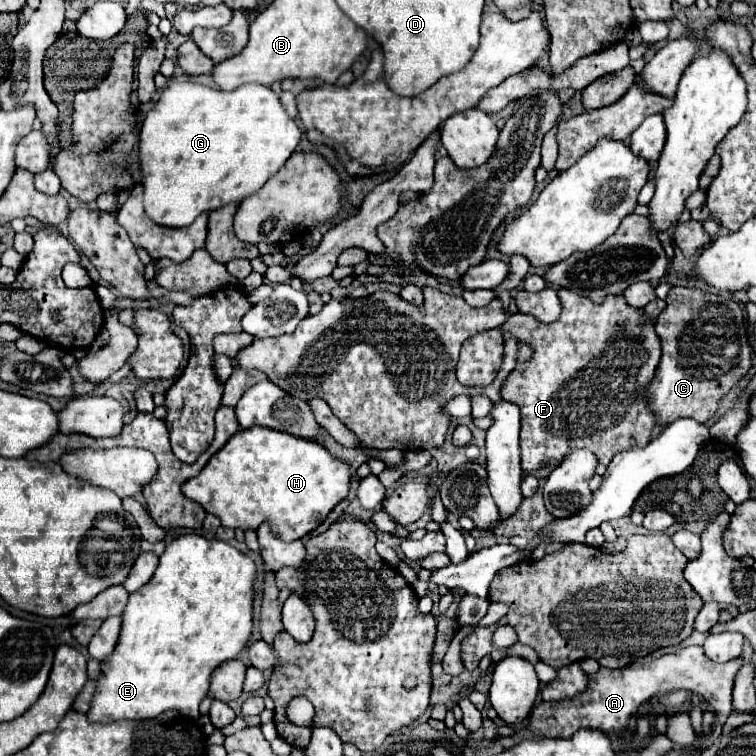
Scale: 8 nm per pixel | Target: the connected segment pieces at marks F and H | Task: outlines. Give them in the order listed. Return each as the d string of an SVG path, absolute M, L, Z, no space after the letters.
M562 287L558 289L558 295L562 301L562 315L558 321L540 323L532 315L514 313L500 327L520 341L528 341L534 349L532 361L518 365L502 385L502 399L520 405L522 411L520 459L526 473L546 465L558 465L560 457L576 447L592 449L598 461L608 465L620 449L650 441L656 427L656 415L642 395L660 363L660 337L654 331L654 319L648 317L644 309L632 309L624 295L606 295L602 303L594 303L572 289Z
M250 427L242 429L230 437L230 441L208 461L208 465L192 479L184 483L184 495L198 501L208 513L220 517L224 527L240 527L240 529L258 529L266 519L276 527L276 533L286 539L302 539L310 531L314 531L326 515L346 499L350 489L352 471L350 465L338 457L334 457L324 445L312 439L296 437L292 433Z

